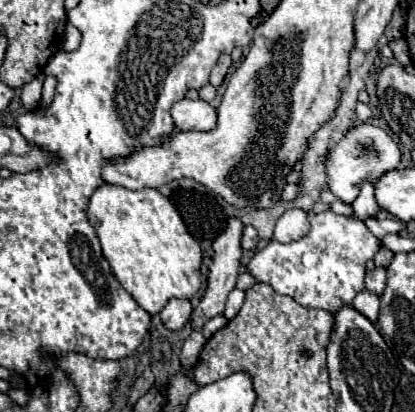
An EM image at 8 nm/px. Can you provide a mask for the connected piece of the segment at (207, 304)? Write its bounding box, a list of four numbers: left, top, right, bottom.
[189,218,243,328]

